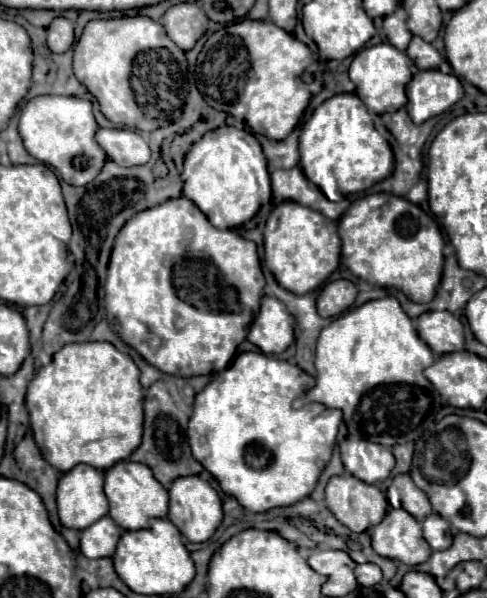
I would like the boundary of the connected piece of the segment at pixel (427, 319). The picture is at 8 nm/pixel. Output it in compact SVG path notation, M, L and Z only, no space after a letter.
M424 312L416 318L416 330L436 356L464 348L464 326L452 312Z

